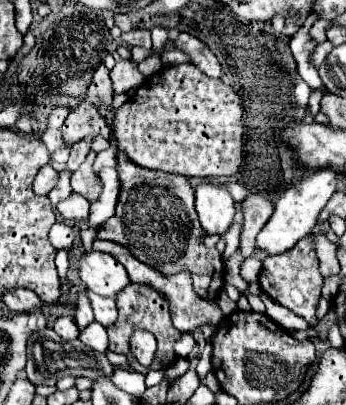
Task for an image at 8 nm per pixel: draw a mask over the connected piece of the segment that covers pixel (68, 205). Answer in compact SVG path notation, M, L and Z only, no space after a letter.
M73 193L69 199L61 201L57 205L61 217L65 221L71 221L71 219L87 219L89 217L89 201L77 193Z

